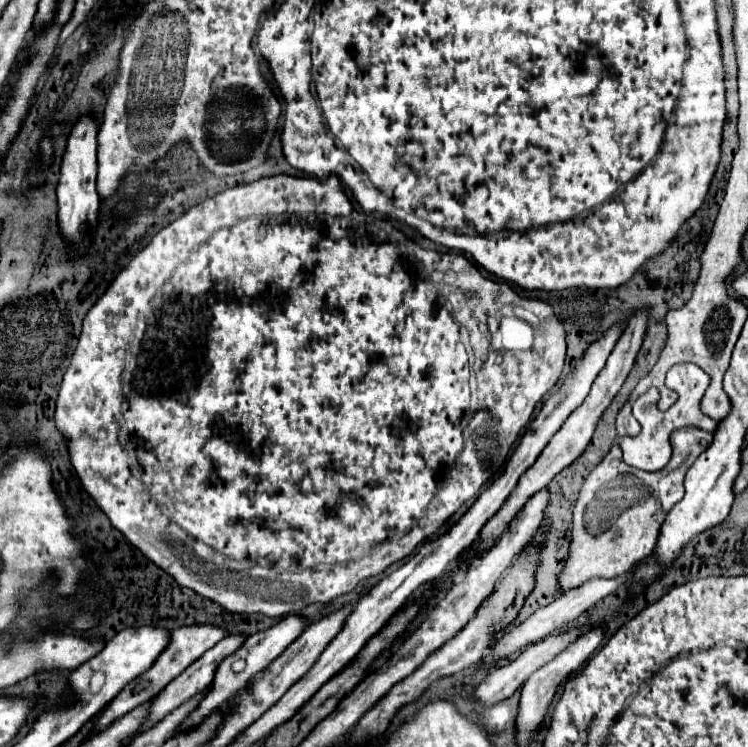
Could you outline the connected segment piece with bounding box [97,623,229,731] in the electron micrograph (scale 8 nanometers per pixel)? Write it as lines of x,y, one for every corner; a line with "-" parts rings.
199,623
199,625
183,625
179,629
173,631
173,643
169,643
169,651
161,653
161,659
157,659
157,663
139,679
133,679
133,683
129,683
107,707
105,711
99,715
97,719
97,731
101,731
101,727
107,727
109,723
113,723
113,719
125,715
127,711
131,711
133,707
153,699
161,689
165,689
177,675
181,675
193,661
197,661
207,649
211,649
215,643
219,643
223,637
227,637
227,629
213,625
213,623

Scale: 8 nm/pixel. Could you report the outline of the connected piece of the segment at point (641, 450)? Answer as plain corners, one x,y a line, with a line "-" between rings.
679,363
679,365
671,367
669,373
667,373
667,387
679,395
677,403
667,411
660,411
656,403
660,395
655,387
650,388
647,393
641,395
633,403
633,415
641,423
641,433
637,437
621,437
621,439
617,437
617,443
619,443
621,451
623,451
623,461
627,465
637,467
637,469
657,471
659,467
665,467
669,463
669,459
671,459
670,434
673,429
695,425
695,427
701,427
705,431
715,433
717,423
711,417
707,417
699,407
701,397
705,395
709,383
711,383
711,377
701,367
697,367
693,363

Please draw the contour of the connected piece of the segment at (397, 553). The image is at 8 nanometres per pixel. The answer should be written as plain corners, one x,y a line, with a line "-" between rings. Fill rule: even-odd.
335,175
329,179
265,177
249,185
225,189
191,207
177,221
161,229
113,279
95,307
89,309
79,345
59,389
55,427
65,437
71,465
91,499
115,529
181,587
189,587
229,611
265,613
269,617
299,613
309,603
327,603
337,595
349,593
369,577
383,573
391,563
411,555
423,539
433,535
443,521
481,491
495,465
507,459
511,445
517,441
521,429
527,427
535,405
557,383
563,371
565,331
549,303
521,297
507,283
483,277
461,253
427,251
399,233
391,223
369,221
353,207
-
513,303
537,315
539,337
529,351
505,353
503,363
495,367
490,340
479,329
479,323
485,323
487,315
501,317
503,309
511,309
-
469,333
476,333
476,340
469,340
-
493,393
499,395
497,401
-
489,449
495,453
489,461
491,465
483,461
-
201,543
213,549
211,555
199,553

